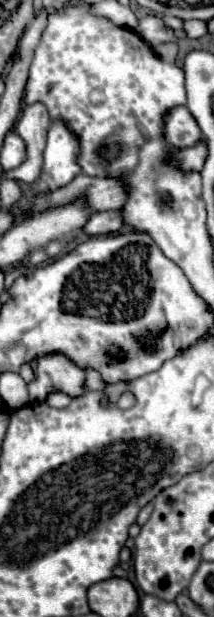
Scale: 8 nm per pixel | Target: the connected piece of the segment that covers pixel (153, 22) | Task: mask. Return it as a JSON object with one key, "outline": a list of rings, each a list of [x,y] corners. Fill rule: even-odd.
{"outline":[[[145,17],[145,19],[141,19],[141,23],[137,25],[137,33],[151,47],[155,47],[159,43],[173,41],[173,31],[163,25],[161,17]]]}

